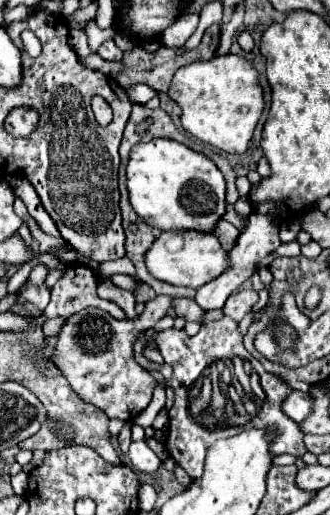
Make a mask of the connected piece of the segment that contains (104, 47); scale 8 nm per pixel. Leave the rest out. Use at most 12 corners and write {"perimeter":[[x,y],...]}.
{"perimeter":[[113,39],[96,51],[104,61],[122,61],[122,51]]}

